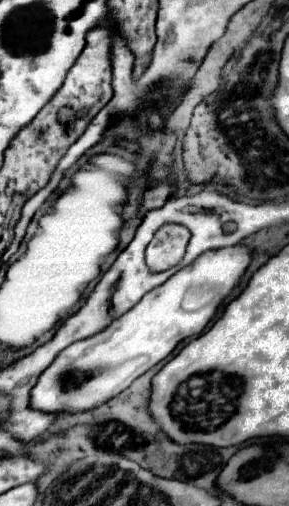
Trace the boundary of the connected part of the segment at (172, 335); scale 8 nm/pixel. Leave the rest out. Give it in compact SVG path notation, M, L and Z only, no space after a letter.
M249 244L203 252L193 264L147 292L139 304L111 322L103 332L67 346L41 374L35 390L31 390L31 406L43 412L83 412L101 406L129 388L135 378L165 360L179 342L199 336L205 330L221 302L239 286L255 252Z

